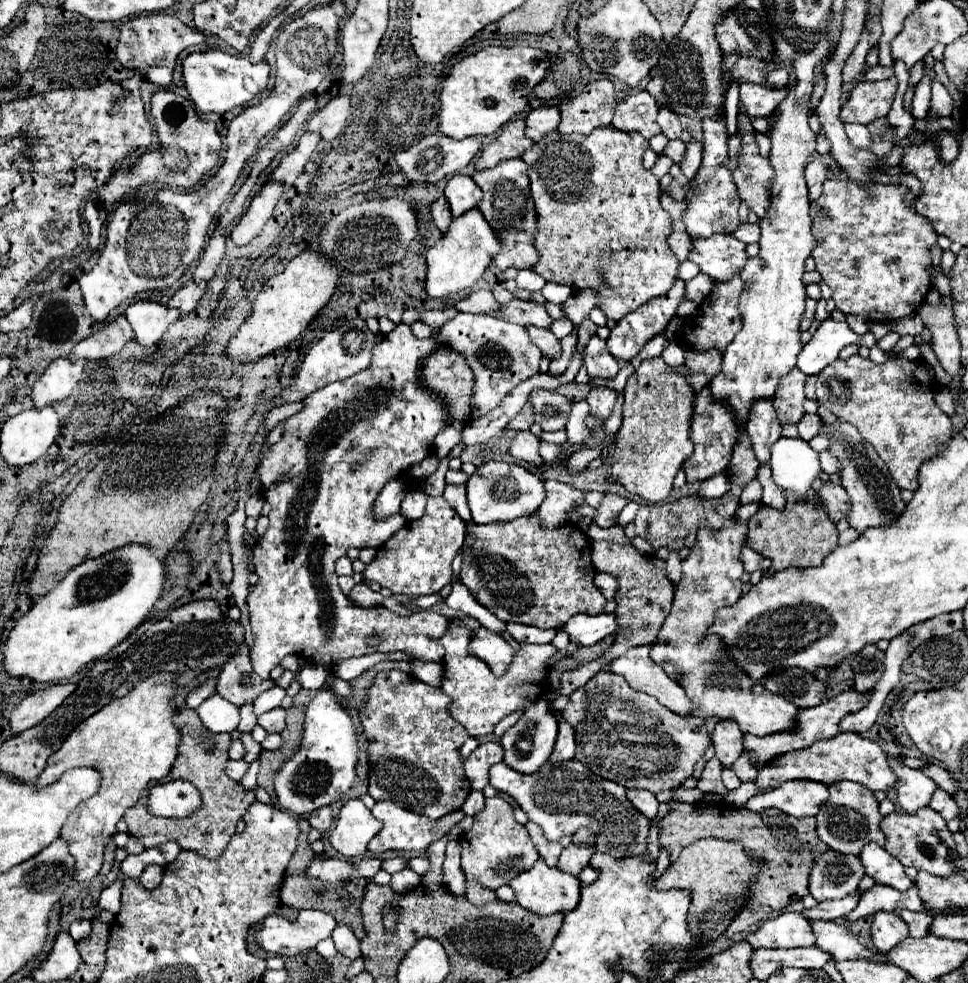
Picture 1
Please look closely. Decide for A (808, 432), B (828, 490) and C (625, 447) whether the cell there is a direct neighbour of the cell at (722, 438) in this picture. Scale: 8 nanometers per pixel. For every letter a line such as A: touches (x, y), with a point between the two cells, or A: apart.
A: apart
B: apart
C: touches (690, 431)

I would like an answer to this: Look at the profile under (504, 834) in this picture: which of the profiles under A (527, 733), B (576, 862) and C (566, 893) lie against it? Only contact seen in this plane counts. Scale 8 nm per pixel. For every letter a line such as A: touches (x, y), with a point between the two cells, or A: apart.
A: apart
B: apart
C: touches (524, 870)

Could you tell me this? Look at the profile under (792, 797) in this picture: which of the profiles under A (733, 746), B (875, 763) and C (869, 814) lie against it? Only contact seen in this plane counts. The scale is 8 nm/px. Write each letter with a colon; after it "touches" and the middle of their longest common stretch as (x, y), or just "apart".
A: apart
B: touches (796, 780)
C: touches (824, 801)

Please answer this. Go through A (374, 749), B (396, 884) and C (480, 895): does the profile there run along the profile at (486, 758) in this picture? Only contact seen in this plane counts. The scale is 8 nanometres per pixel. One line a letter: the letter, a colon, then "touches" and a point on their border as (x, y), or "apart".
A: touches (465, 775)
B: apart
C: apart

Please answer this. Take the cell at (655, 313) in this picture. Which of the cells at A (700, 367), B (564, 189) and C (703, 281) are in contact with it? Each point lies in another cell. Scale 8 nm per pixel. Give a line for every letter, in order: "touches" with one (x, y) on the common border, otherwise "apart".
A: apart
B: touches (647, 301)
C: touches (684, 290)

